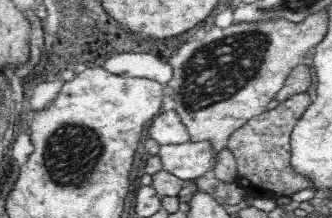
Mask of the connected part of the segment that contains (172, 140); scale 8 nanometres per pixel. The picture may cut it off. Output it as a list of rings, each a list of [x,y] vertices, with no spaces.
[[[174,109],[158,113],[151,120],[147,133],[150,142],[156,142],[158,146],[189,142],[186,127]]]

